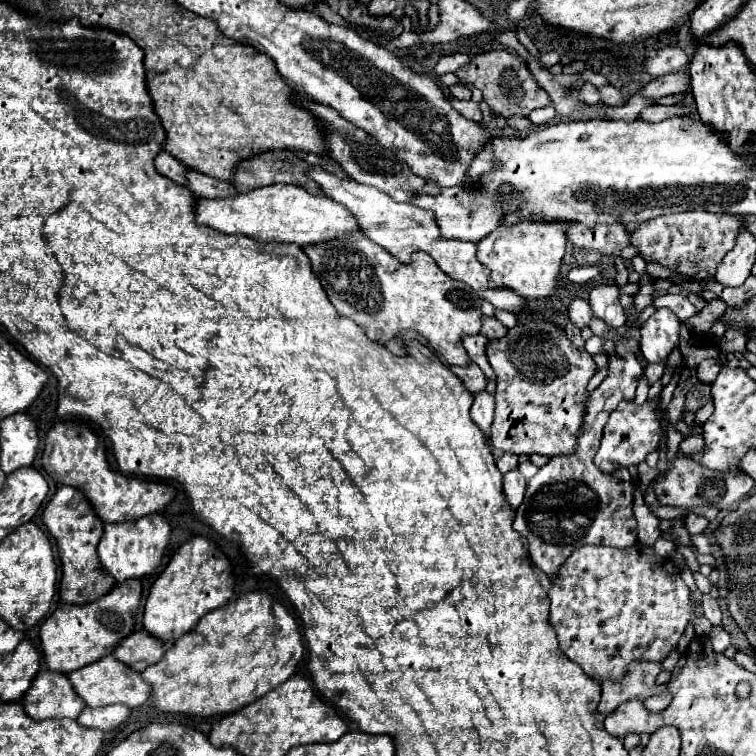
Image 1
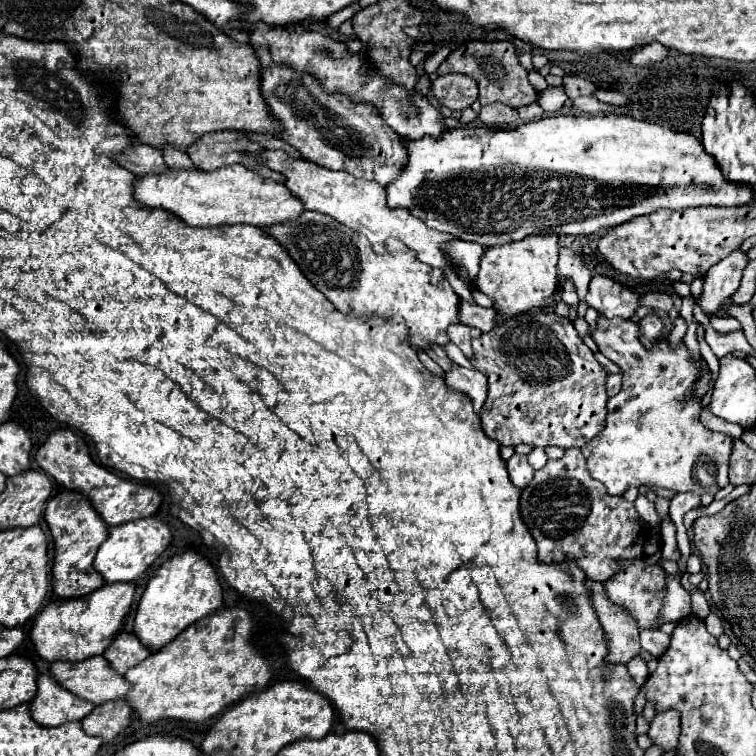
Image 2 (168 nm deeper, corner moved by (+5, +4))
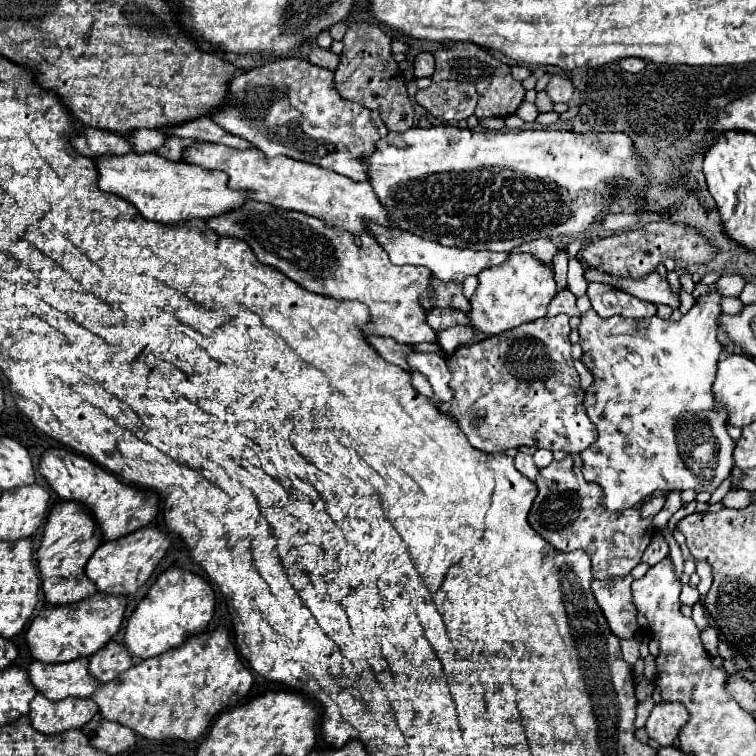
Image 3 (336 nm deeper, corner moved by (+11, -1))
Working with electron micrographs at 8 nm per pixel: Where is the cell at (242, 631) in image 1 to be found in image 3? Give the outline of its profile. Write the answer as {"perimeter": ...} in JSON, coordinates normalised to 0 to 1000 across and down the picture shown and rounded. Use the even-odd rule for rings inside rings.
{"perimeter":[[[296,828],[286,831],[283,836],[272,836],[265,841],[251,844],[238,857],[230,857],[220,865],[193,870],[185,878],[177,878],[167,889],[161,889],[153,899],[135,905],[122,926],[130,931],[130,942],[148,955],[164,958],[175,963],[180,971],[198,976],[198,979],[243,979],[257,981],[259,976],[270,974],[294,939],[310,934],[325,923],[333,910],[333,892],[316,873],[315,862],[308,845]]]}

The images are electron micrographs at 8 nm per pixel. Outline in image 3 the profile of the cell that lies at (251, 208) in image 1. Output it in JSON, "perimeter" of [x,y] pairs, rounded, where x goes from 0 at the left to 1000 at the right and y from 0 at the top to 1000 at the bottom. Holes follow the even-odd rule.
{"perimeter":[[[169,201],[164,206],[138,204],[127,206],[130,249],[135,254],[153,257],[177,270],[193,291],[212,296],[233,296],[251,288],[280,288],[291,280],[317,275],[328,265],[325,254],[312,254],[299,246],[299,230],[288,225],[272,225],[246,214],[228,214],[204,201]]]}

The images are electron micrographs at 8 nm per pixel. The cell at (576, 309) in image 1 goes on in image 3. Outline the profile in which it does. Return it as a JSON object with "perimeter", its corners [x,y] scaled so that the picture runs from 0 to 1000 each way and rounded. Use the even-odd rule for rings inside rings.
{"perimeter":[[[746,328],[738,331],[738,336],[733,339],[730,344],[733,349],[733,370],[738,376],[738,384],[746,384],[749,381],[749,354],[751,354],[751,333]]]}

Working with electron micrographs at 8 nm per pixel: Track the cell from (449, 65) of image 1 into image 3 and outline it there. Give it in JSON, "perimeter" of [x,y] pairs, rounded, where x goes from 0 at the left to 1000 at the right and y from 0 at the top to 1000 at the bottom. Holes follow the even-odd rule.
{"perimeter":[[[558,69],[548,77],[548,98],[550,103],[558,103],[558,101],[571,101],[574,95],[574,77],[569,69]]]}

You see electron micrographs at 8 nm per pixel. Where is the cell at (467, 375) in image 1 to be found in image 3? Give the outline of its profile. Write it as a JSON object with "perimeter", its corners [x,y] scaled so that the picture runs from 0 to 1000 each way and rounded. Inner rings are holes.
{"perimeter":[[[487,444],[484,452],[508,474],[513,476],[516,481],[524,481],[529,487],[537,489],[537,481],[534,481],[534,466],[545,466],[542,458],[537,455],[529,455],[519,447],[508,447],[508,444]]]}

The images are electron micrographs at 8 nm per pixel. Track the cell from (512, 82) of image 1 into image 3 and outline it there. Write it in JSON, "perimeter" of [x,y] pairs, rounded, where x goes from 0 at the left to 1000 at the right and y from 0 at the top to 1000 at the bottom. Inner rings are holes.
{"perimeter":[[[601,56],[593,58],[582,66],[574,69],[577,79],[577,95],[571,101],[574,108],[582,106],[611,106],[611,108],[624,108],[632,119],[632,140],[630,140],[630,153],[643,156],[643,153],[661,153],[669,156],[685,146],[685,140],[693,132],[693,114],[690,108],[680,106],[675,98],[675,87],[656,79],[646,66],[622,58],[622,56]]]}

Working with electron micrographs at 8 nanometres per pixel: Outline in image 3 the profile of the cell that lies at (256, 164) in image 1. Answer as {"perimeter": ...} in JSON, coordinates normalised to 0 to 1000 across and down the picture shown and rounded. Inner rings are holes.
{"perimeter":[[[222,180],[220,188],[206,198],[212,206],[222,209],[222,212],[233,212],[238,214],[241,212],[241,198],[249,196],[251,190],[257,190],[257,185],[251,183],[235,183],[235,180]]]}

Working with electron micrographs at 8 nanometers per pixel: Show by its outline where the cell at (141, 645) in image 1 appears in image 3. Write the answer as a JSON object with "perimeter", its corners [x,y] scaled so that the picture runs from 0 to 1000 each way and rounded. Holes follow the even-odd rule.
{"perimeter":[[[143,849],[132,862],[122,865],[116,873],[119,873],[116,889],[119,894],[127,897],[130,905],[140,905],[151,899],[159,889],[175,881],[175,868],[156,849]]]}

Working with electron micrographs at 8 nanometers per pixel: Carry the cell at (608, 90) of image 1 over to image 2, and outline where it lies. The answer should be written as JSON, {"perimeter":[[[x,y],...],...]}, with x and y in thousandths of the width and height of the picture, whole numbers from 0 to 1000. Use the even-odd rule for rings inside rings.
{"perimeter":[[[749,99],[746,115],[749,115],[749,123],[751,123],[754,131],[762,131],[767,126],[786,126],[791,120],[791,115],[783,107],[762,102],[762,99]]]}

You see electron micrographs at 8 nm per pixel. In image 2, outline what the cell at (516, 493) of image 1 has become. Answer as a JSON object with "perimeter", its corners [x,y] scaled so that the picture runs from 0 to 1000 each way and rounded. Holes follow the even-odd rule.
{"perimeter":[[[680,599],[680,602],[669,610],[669,618],[672,618],[672,631],[675,631],[675,636],[677,636],[680,644],[693,647],[696,639],[701,639],[706,620],[698,615],[698,610],[696,610],[693,602],[683,602],[683,599]]]}

